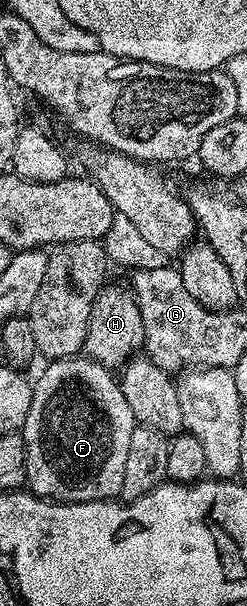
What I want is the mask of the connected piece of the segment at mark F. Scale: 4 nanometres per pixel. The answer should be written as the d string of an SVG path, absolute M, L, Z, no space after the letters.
M63 357L45 365L47 367L43 369L42 376L34 383L32 409L28 409L28 417L20 432L26 446L26 481L29 490L40 499L52 499L56 503L110 501L121 496L128 445L132 441L132 429L136 426L121 382L111 368L89 357Z

